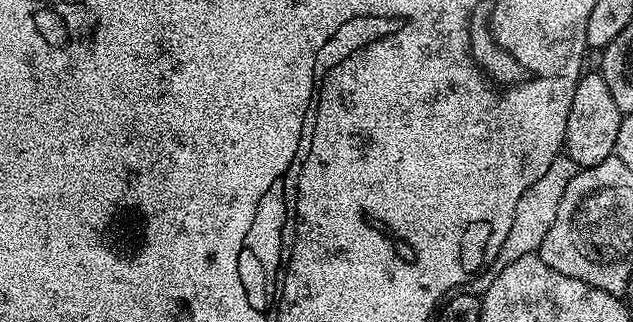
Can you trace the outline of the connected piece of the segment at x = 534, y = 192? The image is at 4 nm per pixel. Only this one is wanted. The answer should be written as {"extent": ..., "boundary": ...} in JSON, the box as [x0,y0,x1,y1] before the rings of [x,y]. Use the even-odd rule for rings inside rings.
{"extent":[467,153,577,296],"boundary":[[[562,153],[554,157],[550,169],[546,169],[546,173],[542,173],[542,177],[538,177],[538,181],[534,181],[534,185],[530,185],[526,193],[522,193],[522,201],[518,201],[518,209],[514,209],[514,225],[510,225],[510,233],[506,233],[506,241],[502,241],[502,249],[498,249],[498,257],[494,257],[494,261],[488,264],[485,270],[468,282],[467,294],[483,296],[486,288],[494,281],[494,277],[502,273],[506,265],[518,261],[518,257],[535,255],[539,252],[542,240],[546,238],[546,232],[550,230],[550,225],[554,225],[554,217],[558,214],[562,193],[566,193],[566,185],[574,181],[577,170],[576,162],[567,153]]]}

